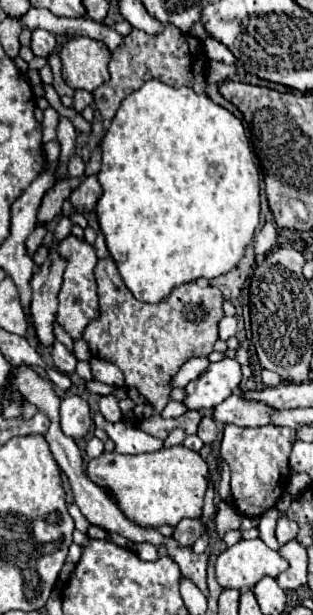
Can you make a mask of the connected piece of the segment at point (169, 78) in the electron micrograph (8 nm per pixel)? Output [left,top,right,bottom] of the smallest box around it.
[94,23,208,127]

